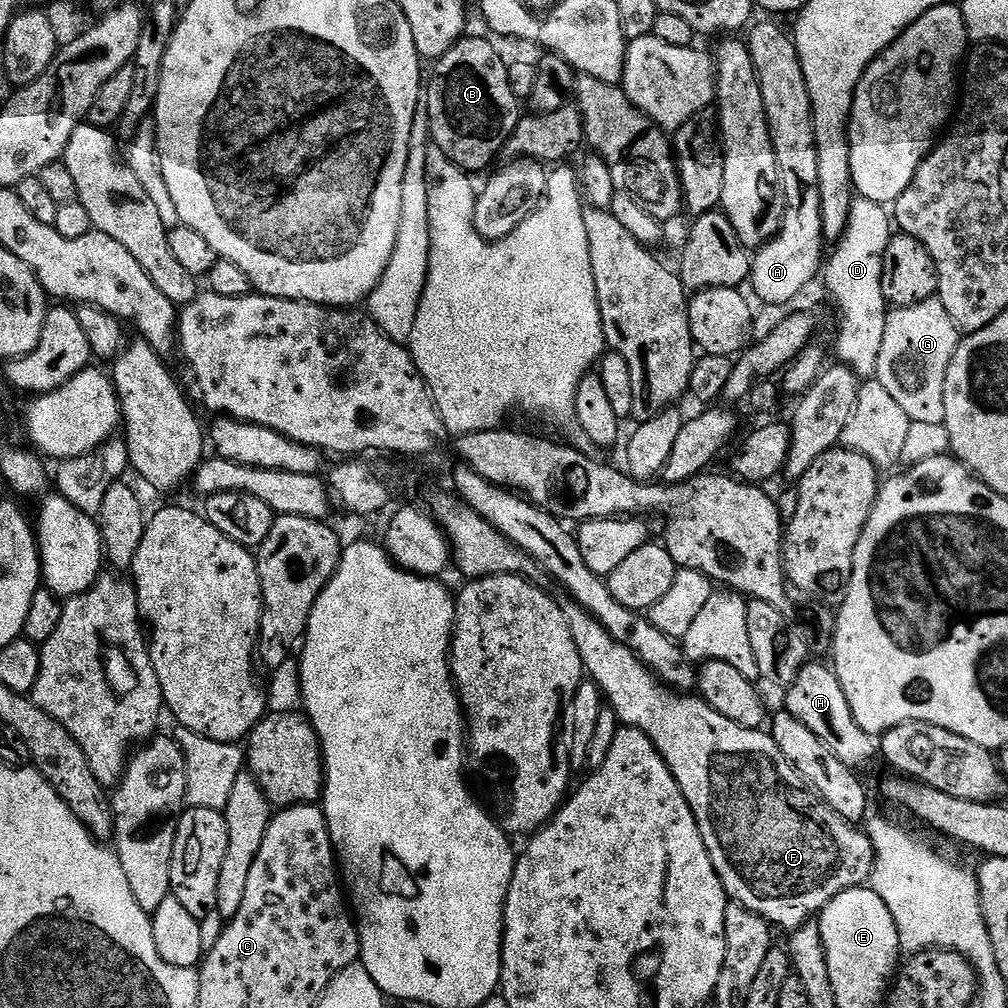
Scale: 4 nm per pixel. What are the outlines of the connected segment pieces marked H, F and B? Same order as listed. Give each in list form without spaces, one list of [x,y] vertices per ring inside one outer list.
[[[809,662],[804,665],[803,670],[798,674],[798,678],[792,684],[787,685],[788,697],[785,698],[783,707],[791,716],[798,718],[798,722],[802,722],[802,726],[806,726],[811,732],[818,734],[822,743],[830,746],[832,753],[847,768],[860,770],[863,764],[870,763],[874,758],[877,759],[878,740],[877,737],[870,735],[866,730],[862,730],[862,726],[858,726],[858,722],[850,710],[850,702],[846,702],[846,690],[842,690],[842,682],[836,677],[835,671],[827,663],[825,664]]]
[[[564,598],[564,600],[559,601],[559,605],[566,614],[566,622],[570,626],[570,635],[574,637],[574,646],[578,646],[578,654],[584,663],[587,679],[597,685],[607,707],[614,710],[617,721],[623,727],[642,730],[642,734],[646,734],[650,738],[650,742],[654,742],[658,754],[662,754],[666,766],[674,774],[686,802],[690,802],[690,810],[694,814],[696,825],[702,834],[702,842],[706,842],[710,862],[714,862],[714,870],[718,874],[725,892],[728,893],[729,901],[746,906],[746,910],[758,914],[764,921],[771,924],[773,929],[785,928],[785,933],[791,934],[795,928],[800,928],[805,921],[813,919],[835,896],[842,894],[842,890],[858,888],[869,883],[876,855],[872,849],[872,840],[867,831],[860,829],[859,832],[856,829],[859,827],[853,821],[844,820],[842,814],[838,814],[821,796],[816,795],[808,787],[808,783],[802,778],[802,774],[798,774],[796,767],[790,762],[786,762],[786,754],[782,754],[782,750],[767,731],[759,728],[738,726],[738,722],[730,722],[730,718],[722,718],[722,714],[718,714],[718,710],[714,710],[705,700],[700,699],[699,695],[685,694],[683,691],[668,687],[629,648],[610,638],[608,631],[578,602],[574,602],[570,598]]]
[[[470,36],[459,40],[445,56],[435,61],[436,73],[429,84],[427,81],[426,99],[431,143],[442,149],[459,168],[469,174],[477,174],[483,168],[491,169],[492,159],[503,153],[506,142],[514,134],[520,121],[522,104],[516,99],[514,90],[510,90],[508,64],[500,57],[499,50],[488,40]]]

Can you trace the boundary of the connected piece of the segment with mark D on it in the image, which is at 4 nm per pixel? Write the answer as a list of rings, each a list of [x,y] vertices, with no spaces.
[[[853,199],[846,229],[822,268],[822,281],[842,314],[836,338],[836,358],[862,380],[875,375],[883,335],[886,334],[889,311],[882,297],[882,259],[893,235],[894,224],[885,205]]]

